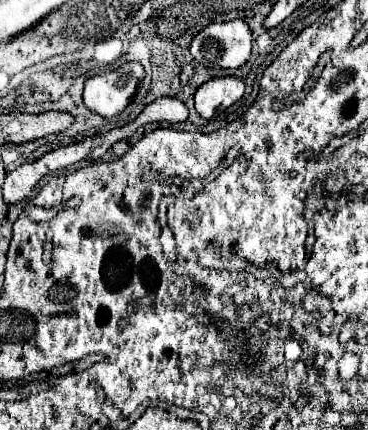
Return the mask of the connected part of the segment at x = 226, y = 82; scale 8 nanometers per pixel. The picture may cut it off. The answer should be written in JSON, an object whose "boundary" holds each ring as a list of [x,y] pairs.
{"boundary":[[[215,77],[205,81],[195,93],[195,109],[203,119],[211,119],[215,111],[227,109],[245,95],[245,83],[237,77]]]}

